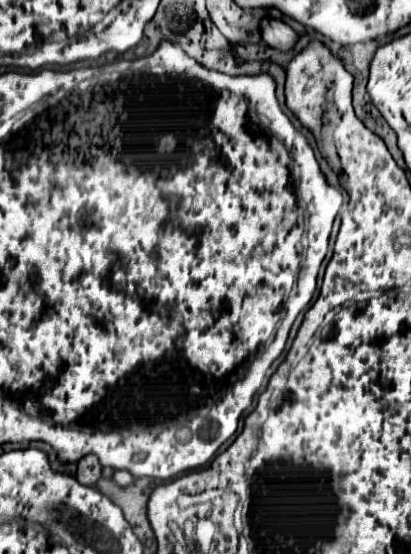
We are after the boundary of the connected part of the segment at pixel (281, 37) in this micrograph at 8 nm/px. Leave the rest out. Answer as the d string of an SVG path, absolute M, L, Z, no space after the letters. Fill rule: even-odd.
M262 20L260 22L260 28L262 28L262 38L264 42L274 48L274 50L280 50L280 52L288 52L296 46L298 42L298 34L286 26L284 22L278 22L278 20Z

